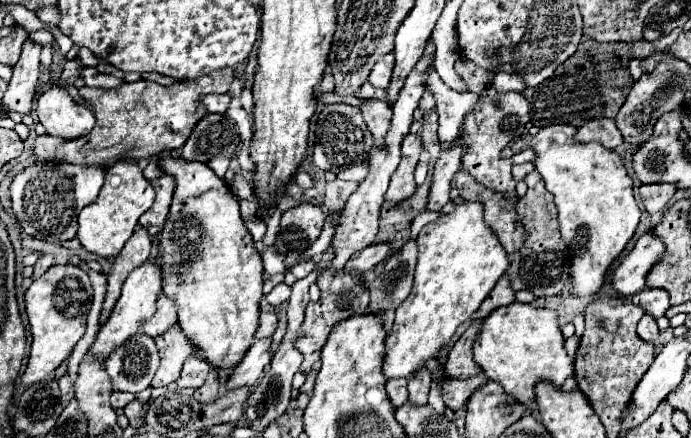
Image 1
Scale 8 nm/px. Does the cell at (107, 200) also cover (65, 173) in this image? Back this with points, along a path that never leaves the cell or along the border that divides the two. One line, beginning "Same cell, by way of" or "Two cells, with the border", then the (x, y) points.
Two cells, with the border (77, 237), (79, 214), (83, 208), (86, 208), (97, 199), (104, 184), (104, 169)

